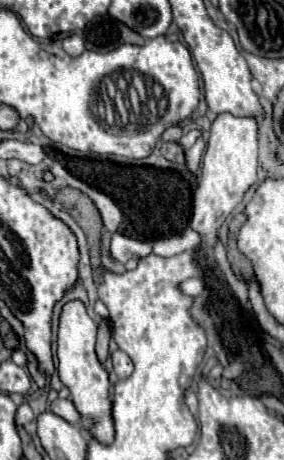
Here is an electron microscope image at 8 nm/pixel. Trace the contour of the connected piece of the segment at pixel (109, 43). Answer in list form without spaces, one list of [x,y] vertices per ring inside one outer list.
[[[97,16],[85,30],[85,42],[89,50],[109,52],[115,50],[121,44],[133,44],[143,46],[145,38],[137,36],[131,28],[125,28],[125,24],[113,20],[111,16]]]

